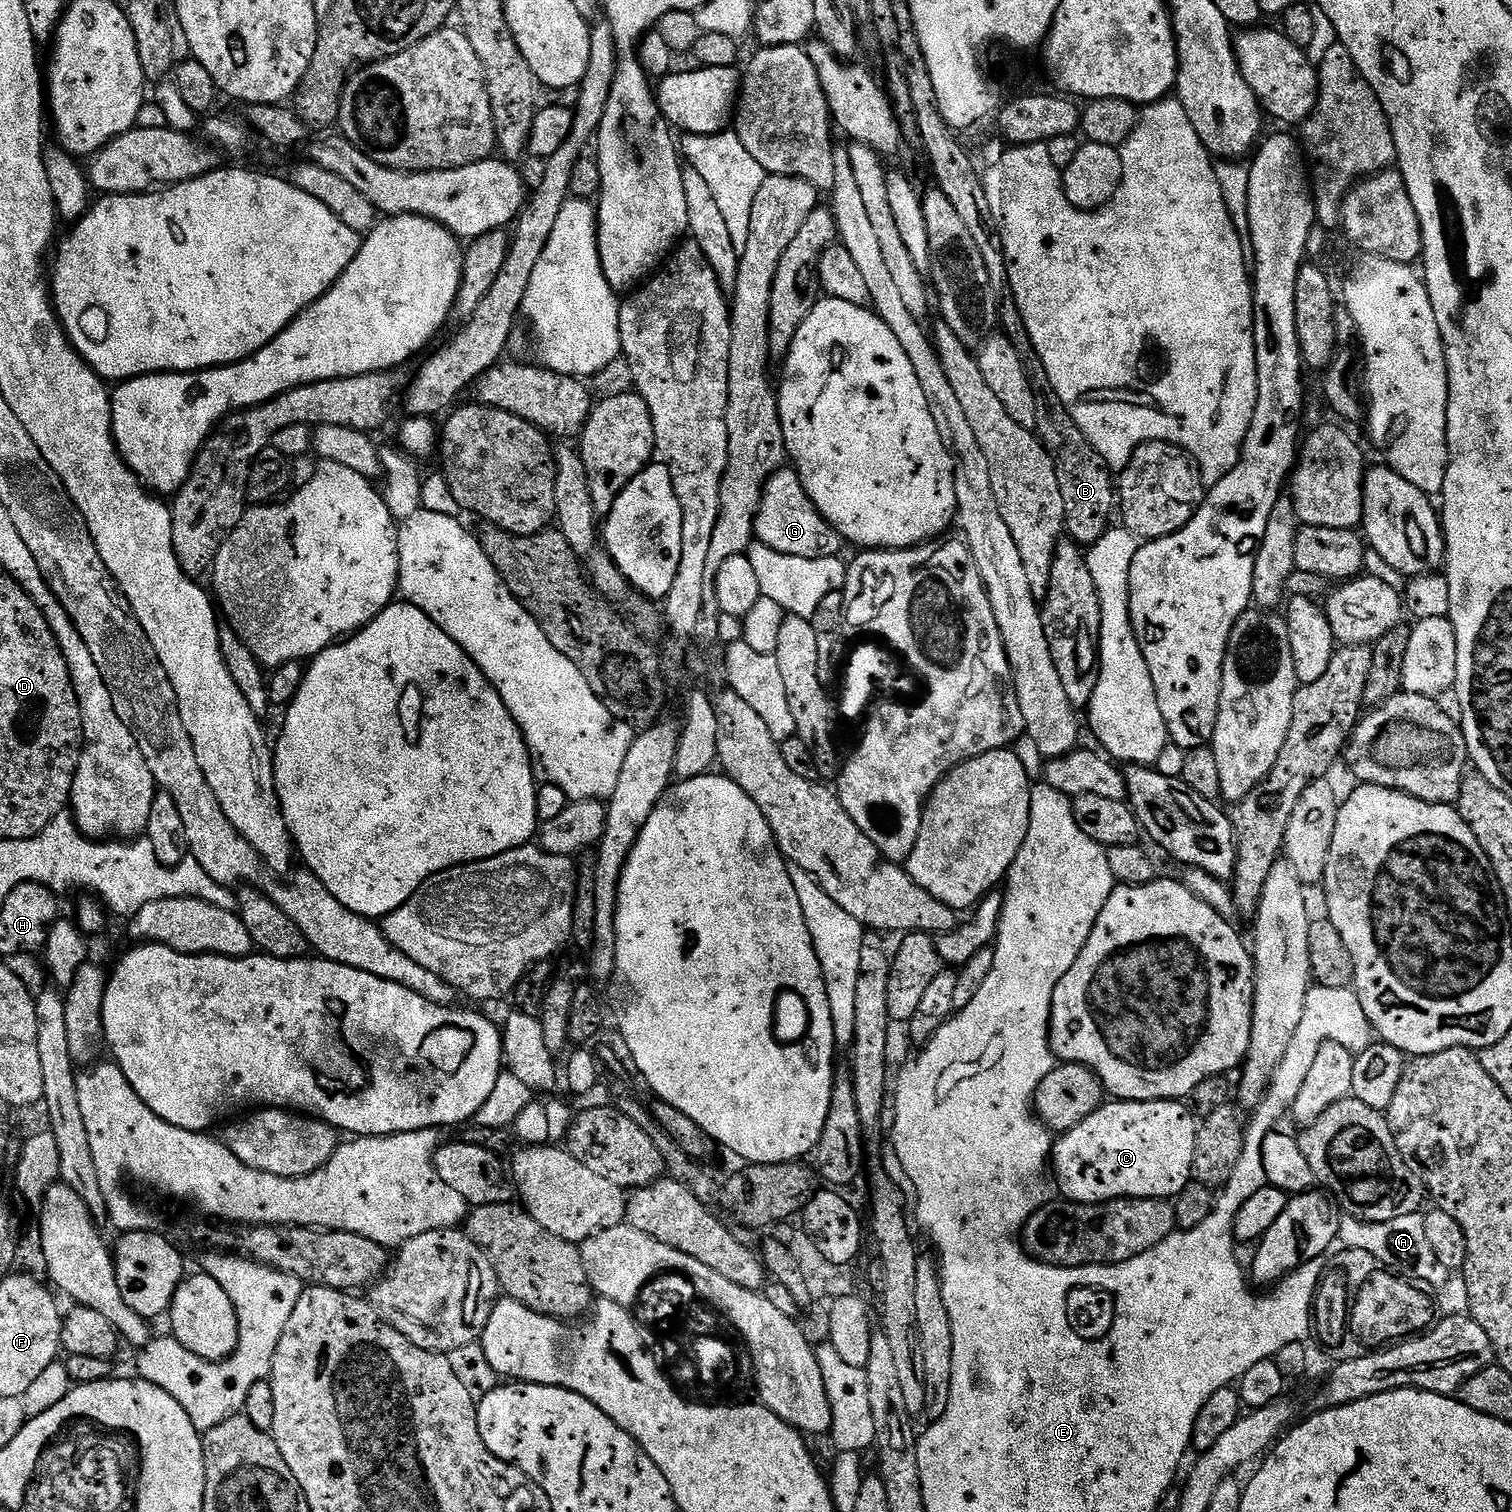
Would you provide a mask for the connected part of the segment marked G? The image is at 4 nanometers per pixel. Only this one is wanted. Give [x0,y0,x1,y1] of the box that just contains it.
[755,466,842,558]

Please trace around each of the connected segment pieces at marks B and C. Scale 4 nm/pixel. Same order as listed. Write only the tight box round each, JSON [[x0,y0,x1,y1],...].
[[999,294,1118,546],[1050,1100,1197,1204]]

